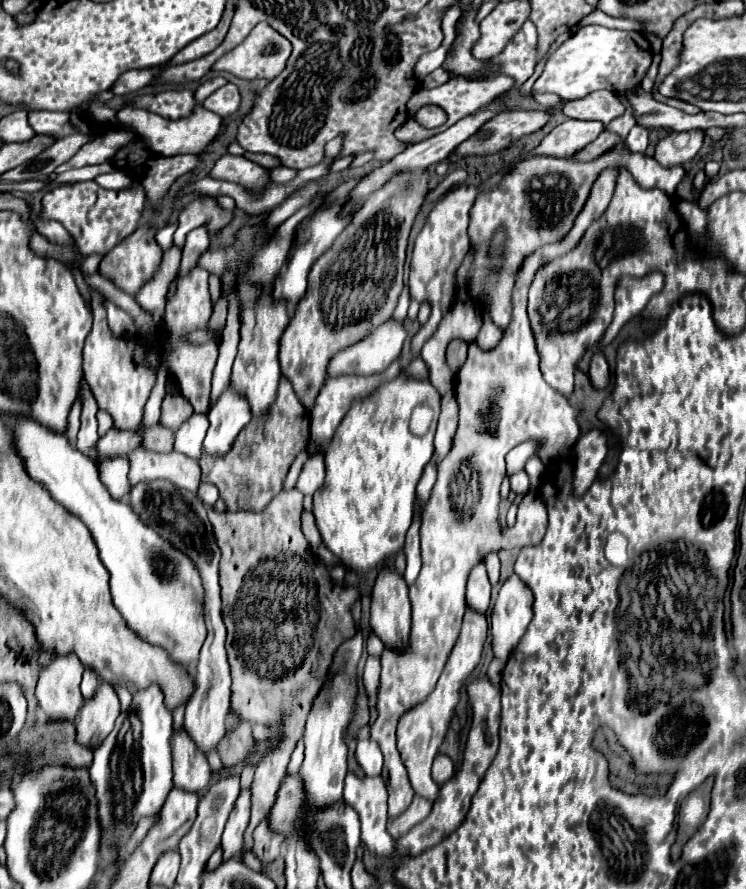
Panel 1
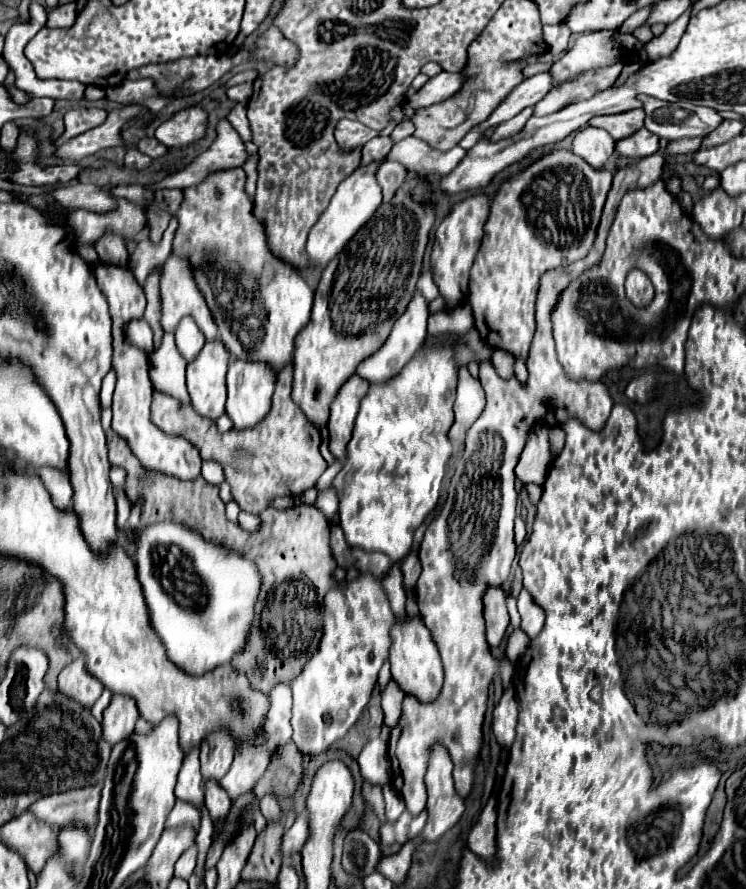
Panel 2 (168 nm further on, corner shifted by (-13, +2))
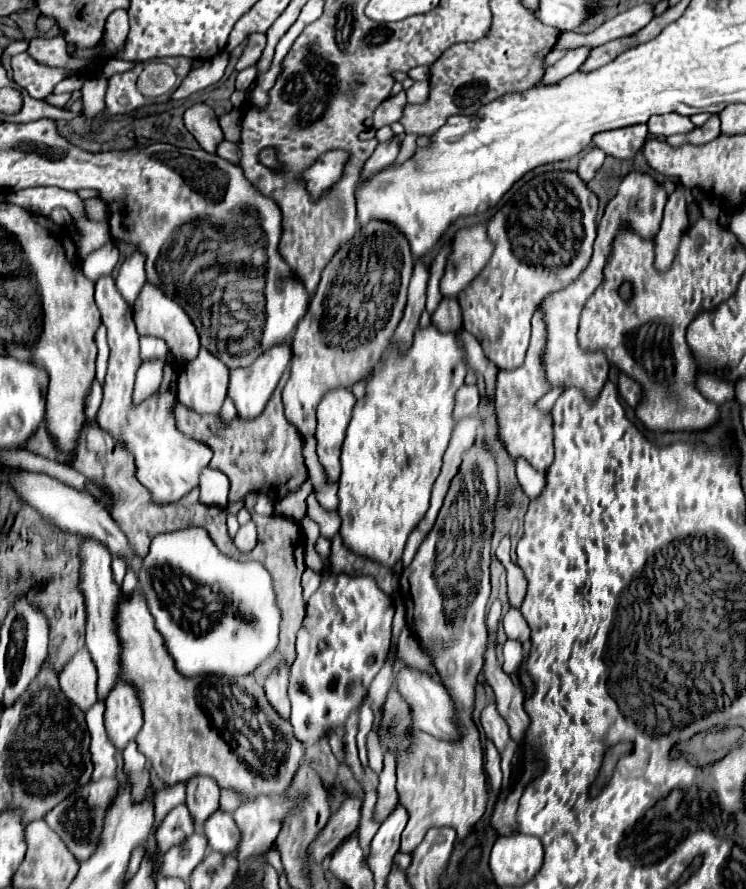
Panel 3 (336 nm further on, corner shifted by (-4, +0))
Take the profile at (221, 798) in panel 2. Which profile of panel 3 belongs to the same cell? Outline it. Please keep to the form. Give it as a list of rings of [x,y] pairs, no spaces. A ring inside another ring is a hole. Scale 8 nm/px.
[[[216,812],[216,816],[208,820],[208,828],[204,828],[204,834],[208,838],[210,848],[220,854],[234,854],[240,840],[240,830],[232,814],[228,812]]]

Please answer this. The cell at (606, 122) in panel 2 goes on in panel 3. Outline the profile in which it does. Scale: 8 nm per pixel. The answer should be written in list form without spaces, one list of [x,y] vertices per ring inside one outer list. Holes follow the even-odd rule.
[[[638,124],[636,128],[620,128],[620,132],[602,132],[600,136],[596,136],[594,144],[608,156],[628,160],[634,158],[636,152],[640,152],[646,136],[648,128],[644,124]]]

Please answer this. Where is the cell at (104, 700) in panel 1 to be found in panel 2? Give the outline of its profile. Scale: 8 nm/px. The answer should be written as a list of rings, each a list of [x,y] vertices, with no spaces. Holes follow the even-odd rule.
[[[115,694],[111,698],[111,704],[103,712],[103,738],[109,744],[119,742],[121,738],[127,738],[129,732],[133,732],[135,722],[137,722],[139,710],[133,702],[131,696],[121,696]]]

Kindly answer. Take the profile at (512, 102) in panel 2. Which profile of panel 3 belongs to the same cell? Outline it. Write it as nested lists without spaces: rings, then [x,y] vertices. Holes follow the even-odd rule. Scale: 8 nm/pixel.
[[[580,46],[580,48],[574,48],[570,50],[562,60],[558,60],[554,66],[548,66],[546,68],[546,74],[544,74],[544,80],[540,84],[554,84],[556,80],[580,70],[580,66],[586,62],[588,54],[590,54],[590,46]]]

